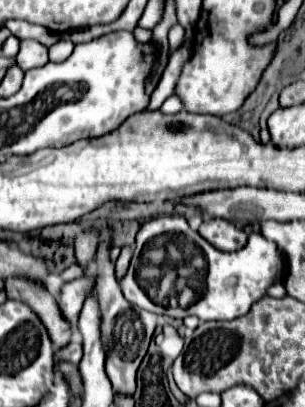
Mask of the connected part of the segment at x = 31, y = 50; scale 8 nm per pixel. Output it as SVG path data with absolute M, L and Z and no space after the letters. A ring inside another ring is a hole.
M21 40L21 50L17 54L17 64L23 70L31 70L31 68L39 68L43 64L47 64L47 48L37 44L37 40Z

